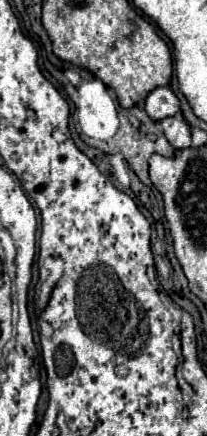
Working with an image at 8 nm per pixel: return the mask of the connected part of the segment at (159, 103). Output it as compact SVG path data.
M158 87L146 97L146 113L154 121L174 117L176 113L180 113L180 101L170 87Z

